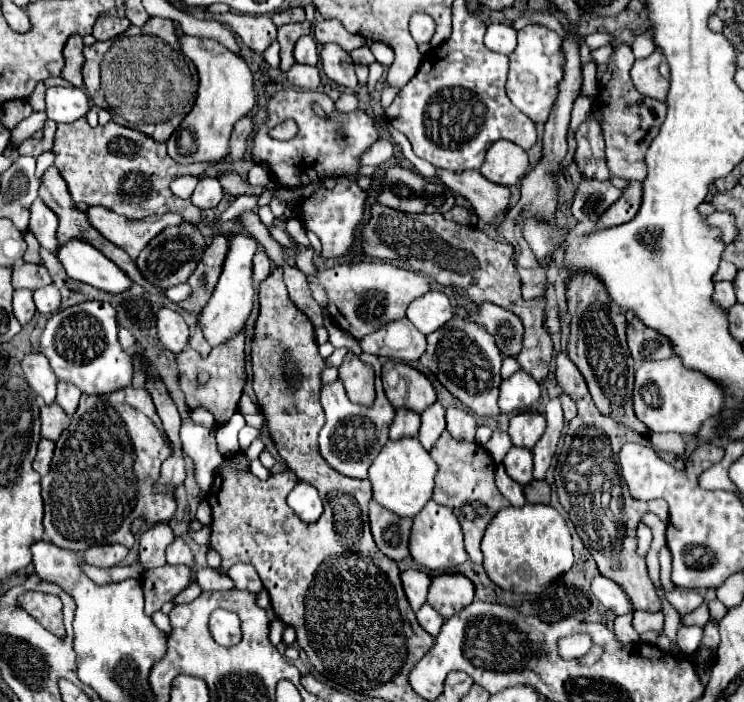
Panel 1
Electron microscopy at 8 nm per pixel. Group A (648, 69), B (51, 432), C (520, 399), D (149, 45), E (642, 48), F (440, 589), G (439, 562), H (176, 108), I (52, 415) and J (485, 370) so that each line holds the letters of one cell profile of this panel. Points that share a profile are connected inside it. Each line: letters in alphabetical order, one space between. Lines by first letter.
A
B I
C
D H
E
F
G
J

